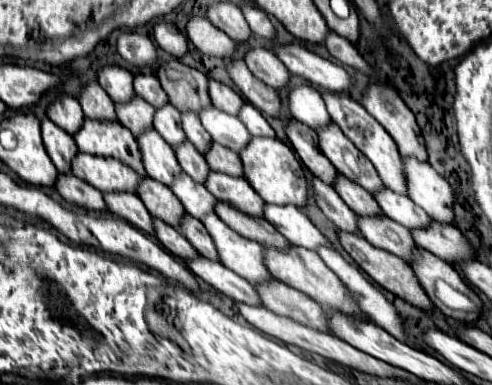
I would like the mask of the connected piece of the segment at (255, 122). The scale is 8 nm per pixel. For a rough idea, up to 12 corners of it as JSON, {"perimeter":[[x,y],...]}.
{"perimeter":[[250,102],[240,116],[252,136],[276,138],[276,132]]}

